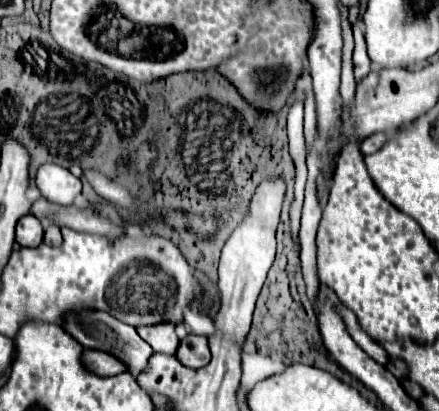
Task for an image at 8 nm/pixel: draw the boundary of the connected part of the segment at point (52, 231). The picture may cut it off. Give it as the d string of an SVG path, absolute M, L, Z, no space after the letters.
M48 226L44 232L44 244L48 246L60 246L62 244L62 234L58 226Z

